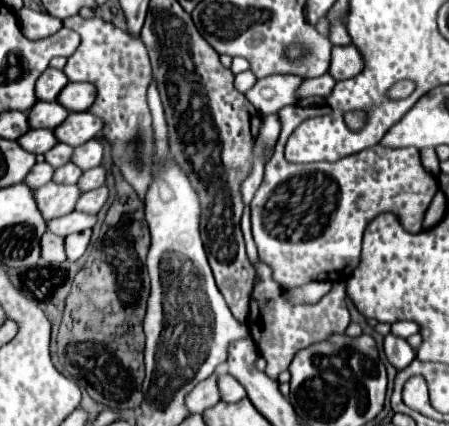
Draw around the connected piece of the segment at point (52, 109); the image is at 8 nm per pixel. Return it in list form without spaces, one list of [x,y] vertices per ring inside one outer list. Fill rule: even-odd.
[[[35,102],[35,106],[27,112],[27,122],[31,122],[31,130],[37,128],[49,128],[53,130],[59,126],[69,112],[59,102]]]

